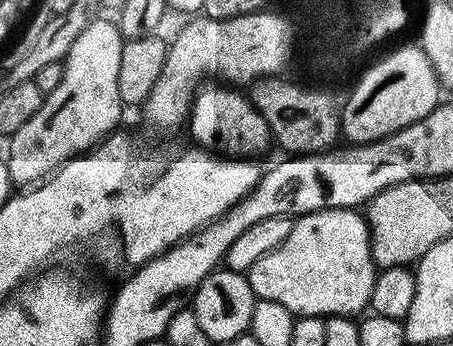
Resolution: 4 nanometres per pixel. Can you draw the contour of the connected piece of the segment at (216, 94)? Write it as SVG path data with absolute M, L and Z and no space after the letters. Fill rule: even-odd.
M206 83L195 92L190 102L188 130L197 144L207 151L231 159L254 159L272 145L270 129L263 115L255 109L245 92L222 83ZM210 84L210 85L206 85ZM226 88L226 89L225 89Z

